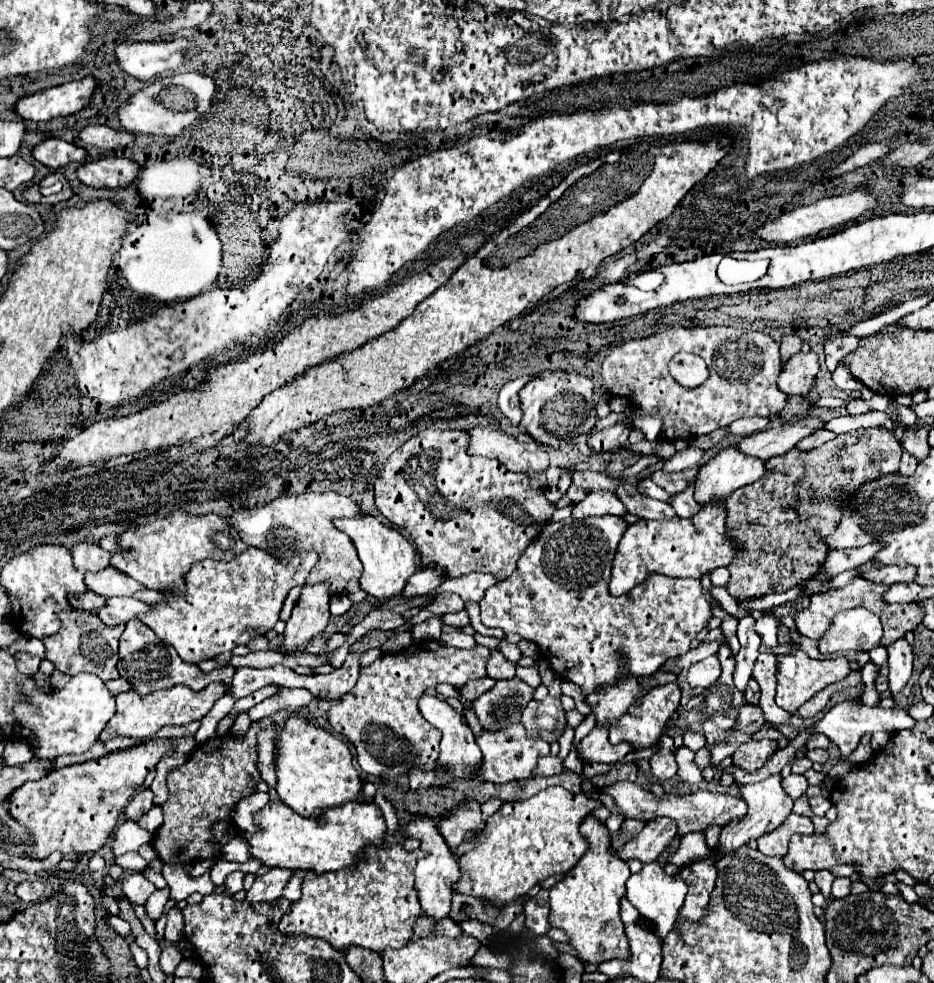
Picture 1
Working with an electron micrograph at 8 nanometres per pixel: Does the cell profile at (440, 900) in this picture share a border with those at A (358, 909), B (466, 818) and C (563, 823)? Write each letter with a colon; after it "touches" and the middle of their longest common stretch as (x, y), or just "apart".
A: touches (414, 881)
B: touches (441, 836)
C: touches (460, 874)

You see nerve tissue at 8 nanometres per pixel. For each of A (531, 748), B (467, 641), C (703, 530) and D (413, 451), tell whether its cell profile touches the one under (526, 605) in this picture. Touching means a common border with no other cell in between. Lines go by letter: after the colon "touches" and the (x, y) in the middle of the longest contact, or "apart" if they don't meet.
A: apart
B: apart
C: touches (646, 577)
D: touches (523, 551)

